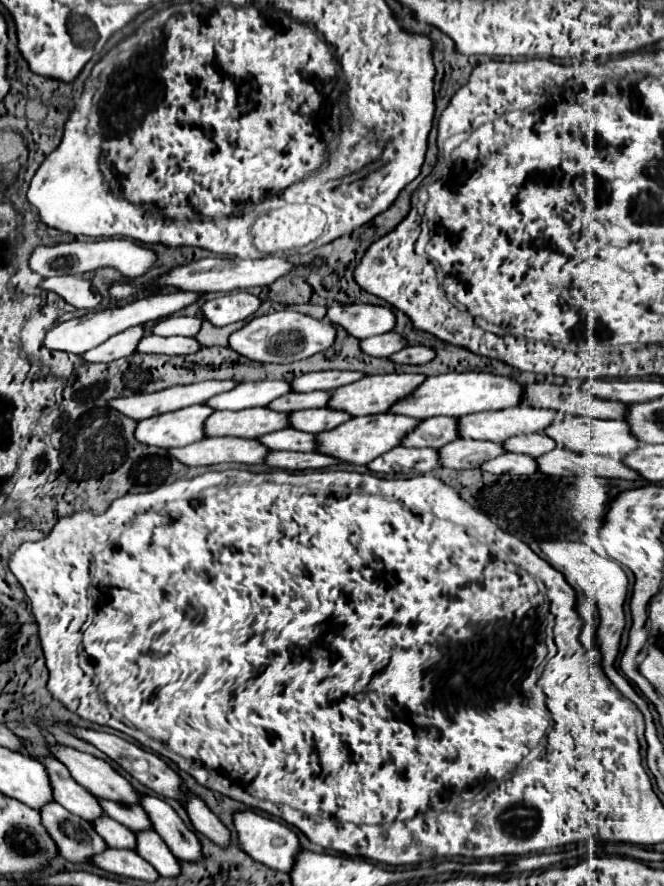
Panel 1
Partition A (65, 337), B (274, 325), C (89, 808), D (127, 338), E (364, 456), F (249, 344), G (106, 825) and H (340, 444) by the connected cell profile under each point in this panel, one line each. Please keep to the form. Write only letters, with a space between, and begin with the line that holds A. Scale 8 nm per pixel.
A
B F
C
D
E H
G

